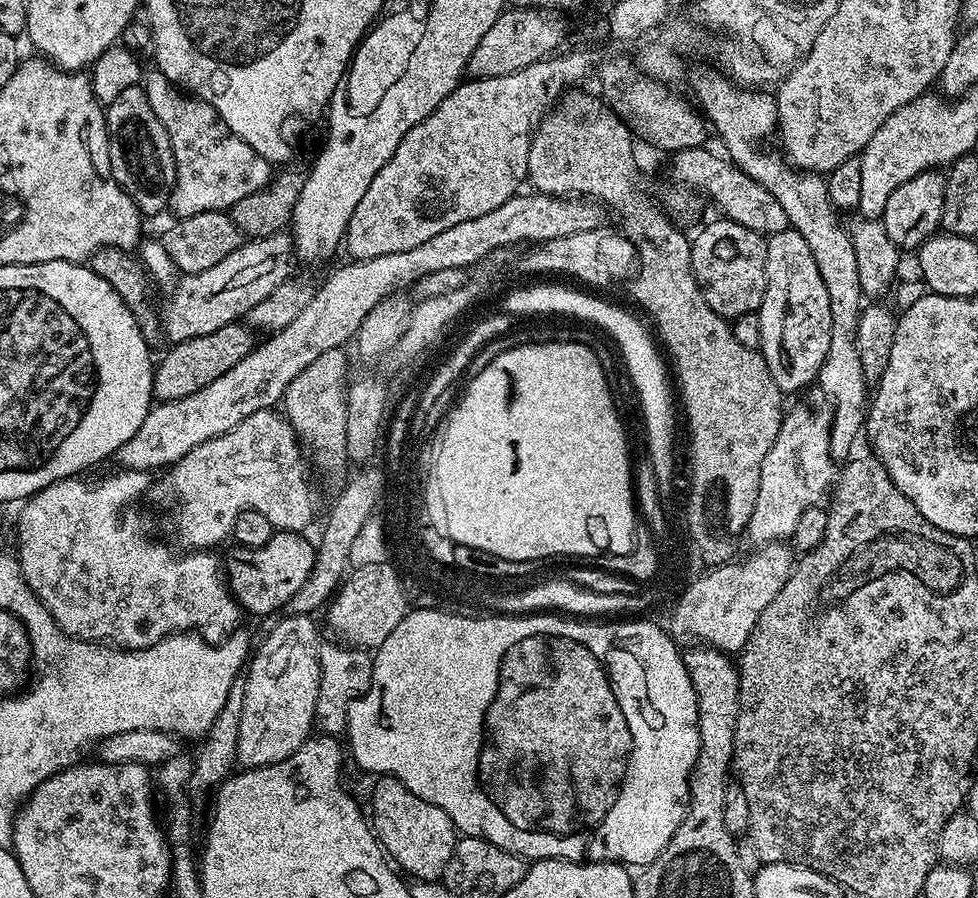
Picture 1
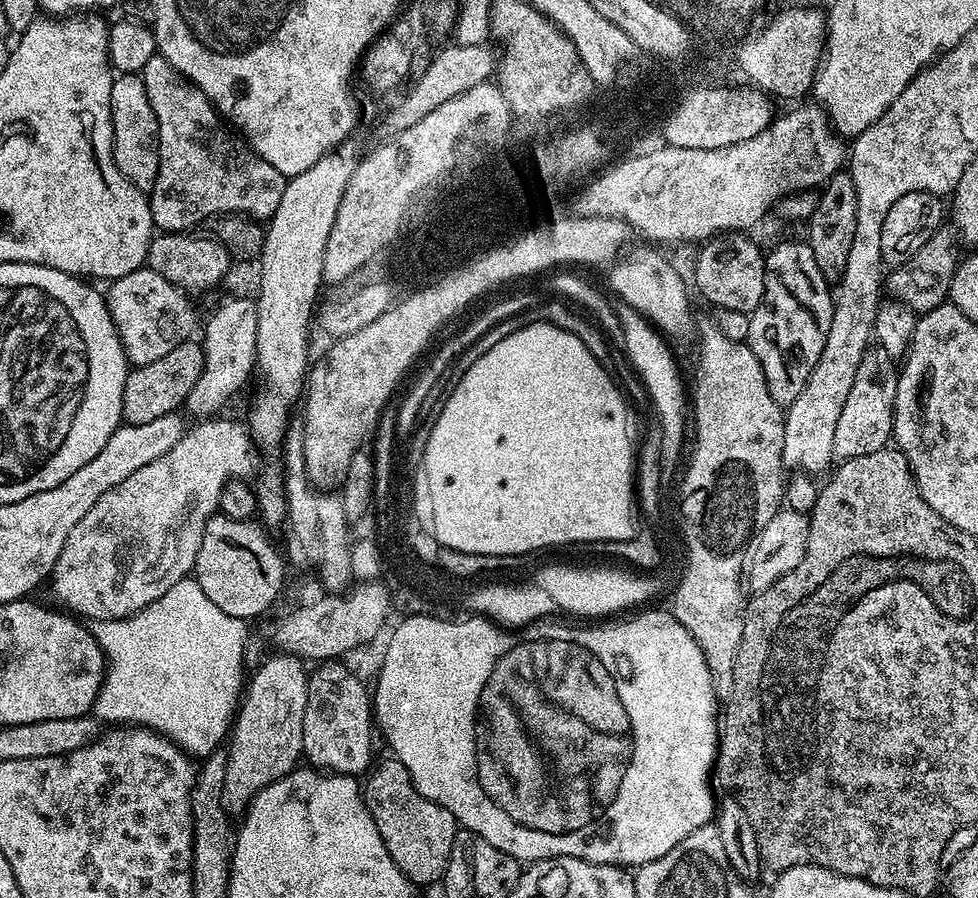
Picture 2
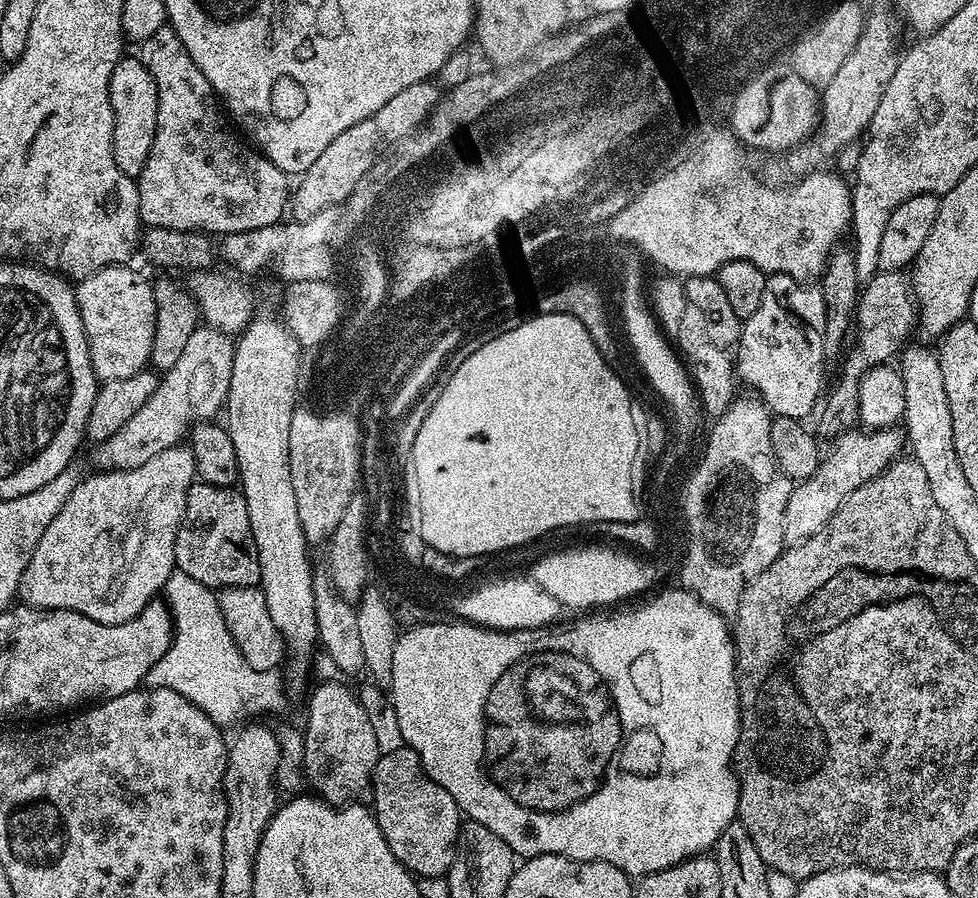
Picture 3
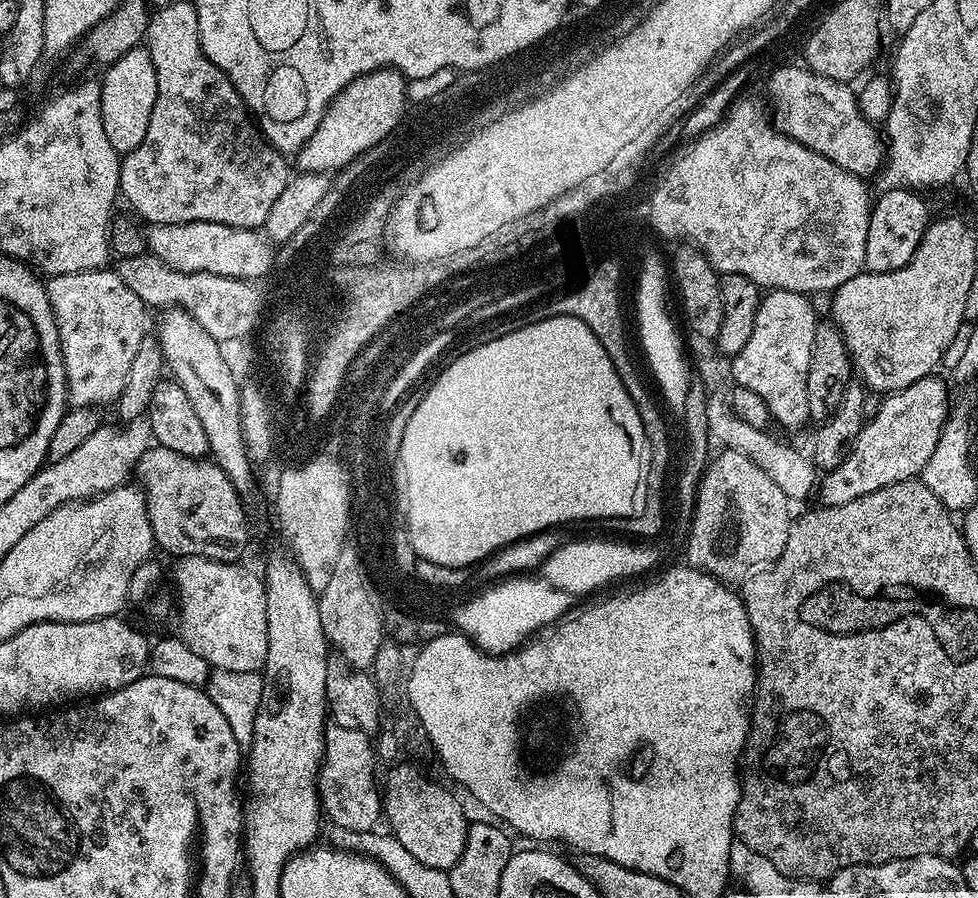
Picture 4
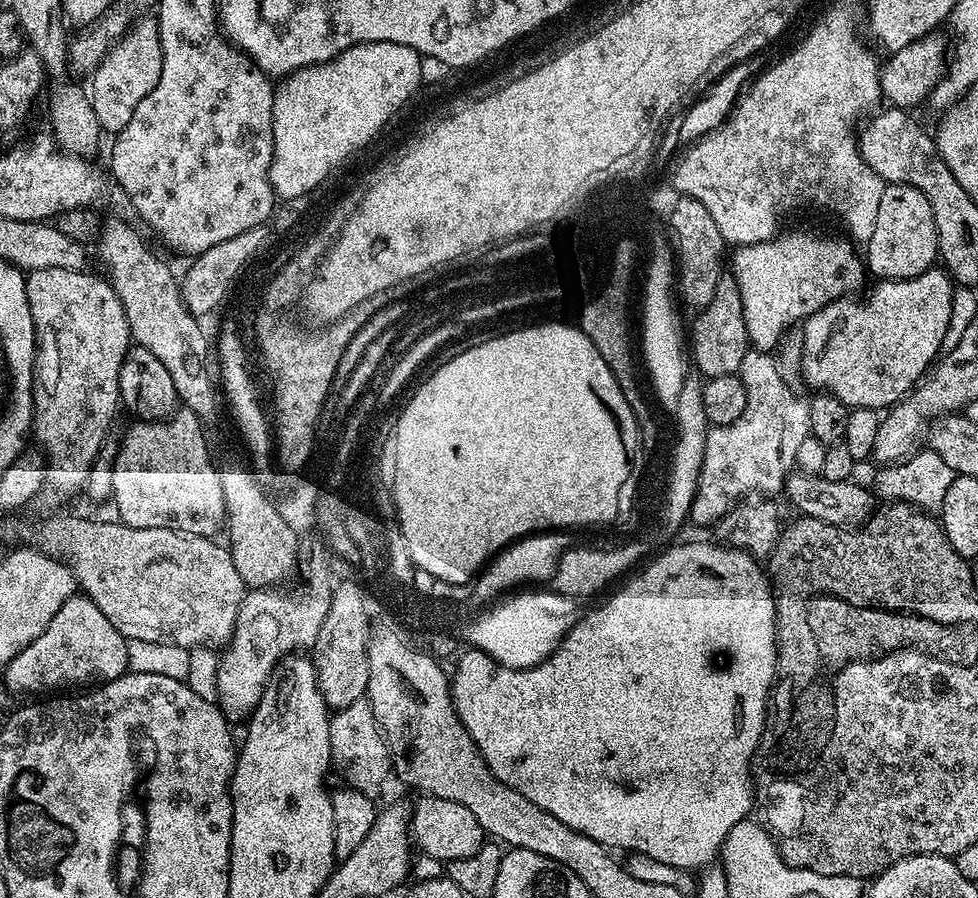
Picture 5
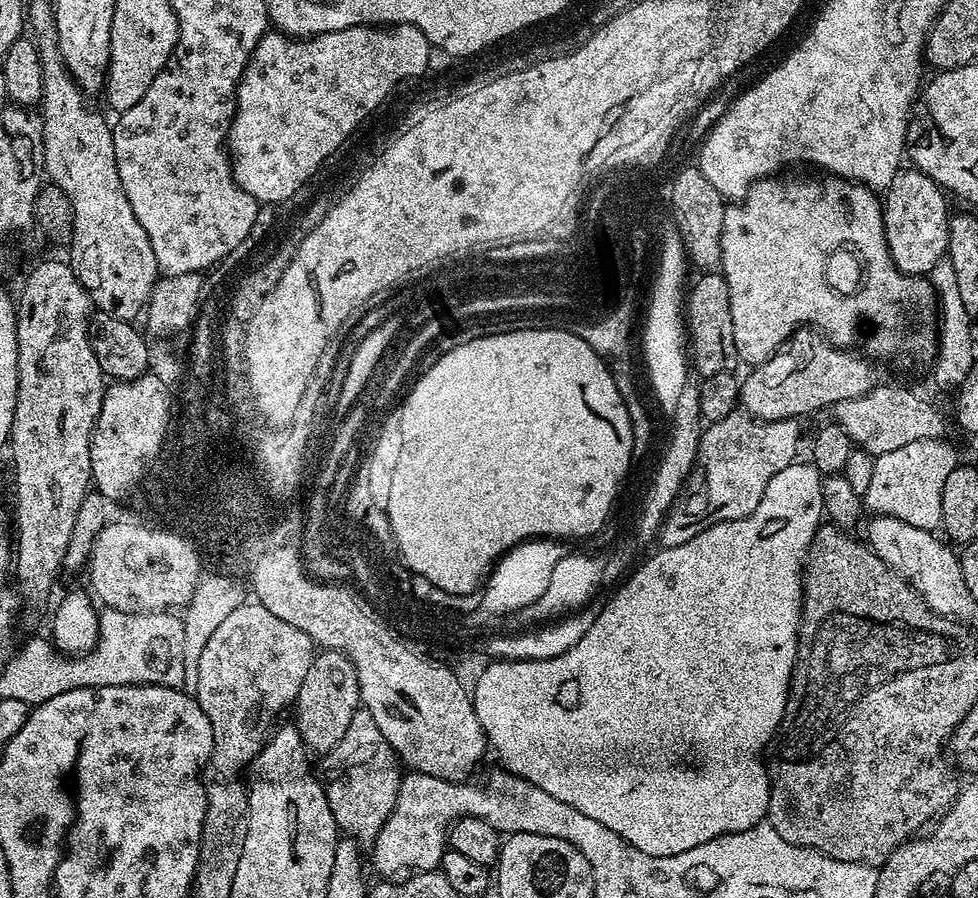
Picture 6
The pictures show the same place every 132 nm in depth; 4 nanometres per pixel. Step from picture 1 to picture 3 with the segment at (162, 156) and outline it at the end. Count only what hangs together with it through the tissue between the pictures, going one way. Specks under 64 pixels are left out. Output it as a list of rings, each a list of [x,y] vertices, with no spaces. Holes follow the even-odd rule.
[[[125,54],[114,66],[114,74],[110,74],[110,106],[114,114],[114,162],[118,162],[118,170],[122,170],[122,174],[138,178],[154,146],[158,126],[158,86],[154,78],[150,78],[150,70],[146,70],[139,55]]]

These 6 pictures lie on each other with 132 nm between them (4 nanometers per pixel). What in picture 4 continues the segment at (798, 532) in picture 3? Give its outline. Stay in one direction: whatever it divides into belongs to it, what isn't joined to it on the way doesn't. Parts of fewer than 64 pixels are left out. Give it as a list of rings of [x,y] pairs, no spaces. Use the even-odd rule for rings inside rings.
[[[939,375],[923,376],[901,392],[885,395],[881,400],[884,401],[880,409],[865,419],[864,427],[845,452],[844,461],[836,468],[827,469],[819,481],[818,496],[824,499],[821,501],[829,508],[854,502],[854,498],[862,498],[862,494],[874,494],[874,490],[882,490],[882,486],[890,486],[894,482],[917,479],[935,452],[949,410],[949,387]]]

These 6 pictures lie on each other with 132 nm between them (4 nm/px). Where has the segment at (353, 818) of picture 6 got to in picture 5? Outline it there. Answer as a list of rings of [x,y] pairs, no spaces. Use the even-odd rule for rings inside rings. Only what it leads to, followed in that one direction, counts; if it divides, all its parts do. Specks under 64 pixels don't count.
[[[367,698],[350,702],[350,706],[337,708],[331,713],[328,725],[330,726],[330,746],[332,759],[344,771],[349,785],[359,792],[376,794],[384,784],[384,779],[390,776],[390,757],[388,743],[376,725],[374,710]]]

